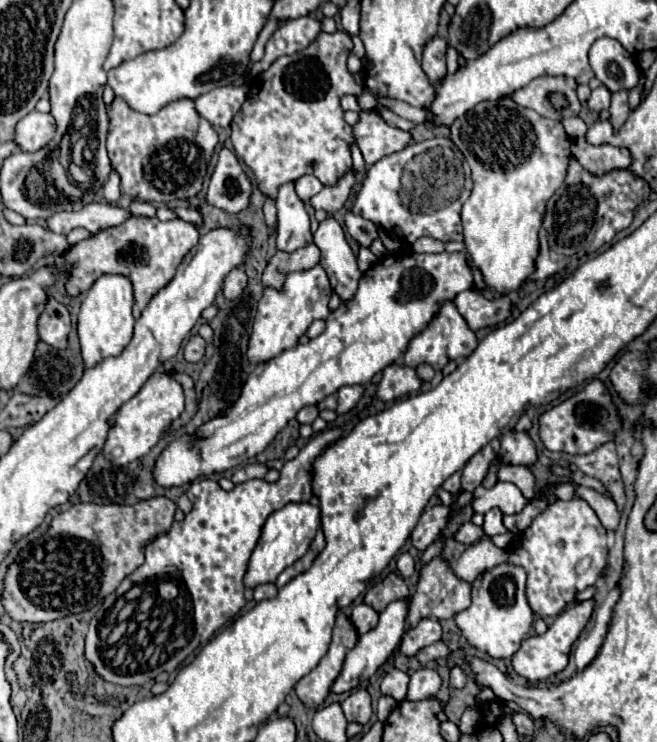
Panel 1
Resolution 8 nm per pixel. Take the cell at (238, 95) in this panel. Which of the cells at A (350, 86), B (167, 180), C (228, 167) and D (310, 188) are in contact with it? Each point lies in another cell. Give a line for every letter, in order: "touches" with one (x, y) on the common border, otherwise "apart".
A: touches (239, 108)
B: touches (204, 117)
C: apart
D: apart

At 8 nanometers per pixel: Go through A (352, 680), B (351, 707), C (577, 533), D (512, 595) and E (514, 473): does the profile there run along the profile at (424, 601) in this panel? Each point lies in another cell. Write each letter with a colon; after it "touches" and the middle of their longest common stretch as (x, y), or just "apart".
A: touches (407, 614)
B: apart
C: touches (460, 577)
D: touches (468, 605)
E: apart

